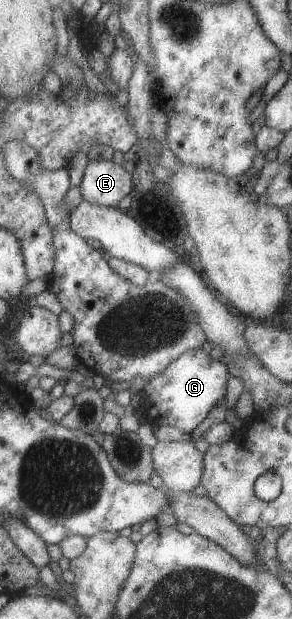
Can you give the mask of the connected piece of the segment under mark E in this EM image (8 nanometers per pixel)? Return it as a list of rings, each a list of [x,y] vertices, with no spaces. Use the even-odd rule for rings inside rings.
[[[92,160],[84,168],[79,188],[82,199],[99,206],[117,207],[131,192],[132,181],[122,165],[111,160]]]

